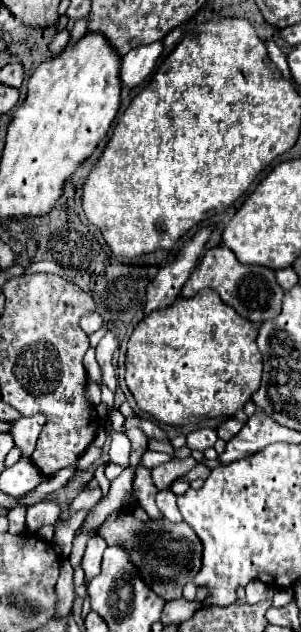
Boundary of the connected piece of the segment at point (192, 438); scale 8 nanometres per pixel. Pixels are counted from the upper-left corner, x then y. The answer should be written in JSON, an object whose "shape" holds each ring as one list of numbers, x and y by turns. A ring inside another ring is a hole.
{"shape":[[201,428,201,430,195,430,187,436,187,446,191,450,207,450,207,448,213,448,217,440,217,432,211,430,211,428]]}

